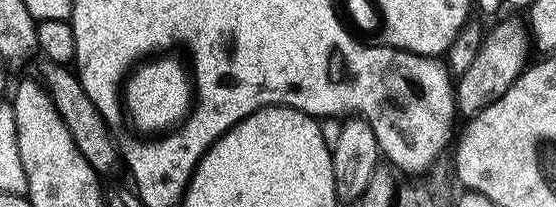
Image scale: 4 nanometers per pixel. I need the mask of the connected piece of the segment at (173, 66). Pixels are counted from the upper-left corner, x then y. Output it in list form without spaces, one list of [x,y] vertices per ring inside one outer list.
[[[153,56],[142,61],[123,82],[124,117],[145,136],[157,136],[180,126],[189,117],[195,101],[190,67],[184,61],[169,57],[173,56]]]

